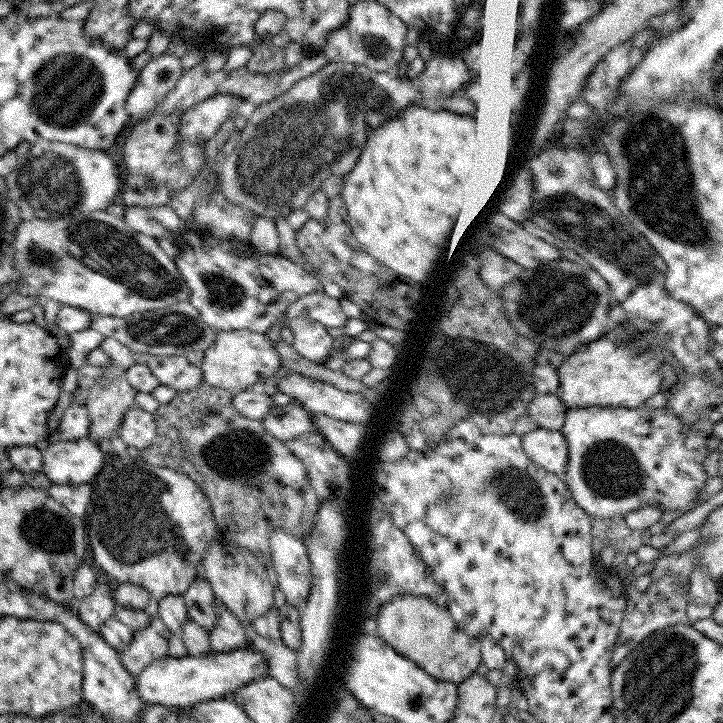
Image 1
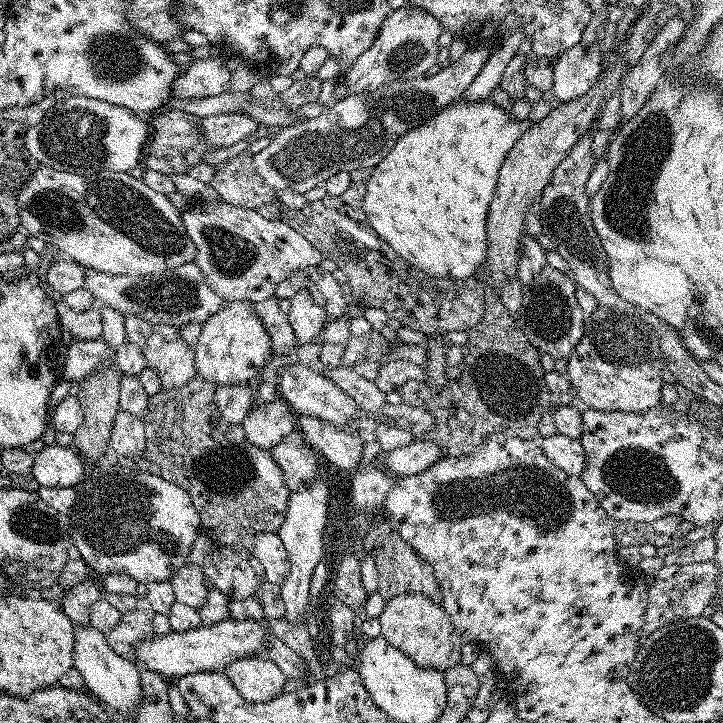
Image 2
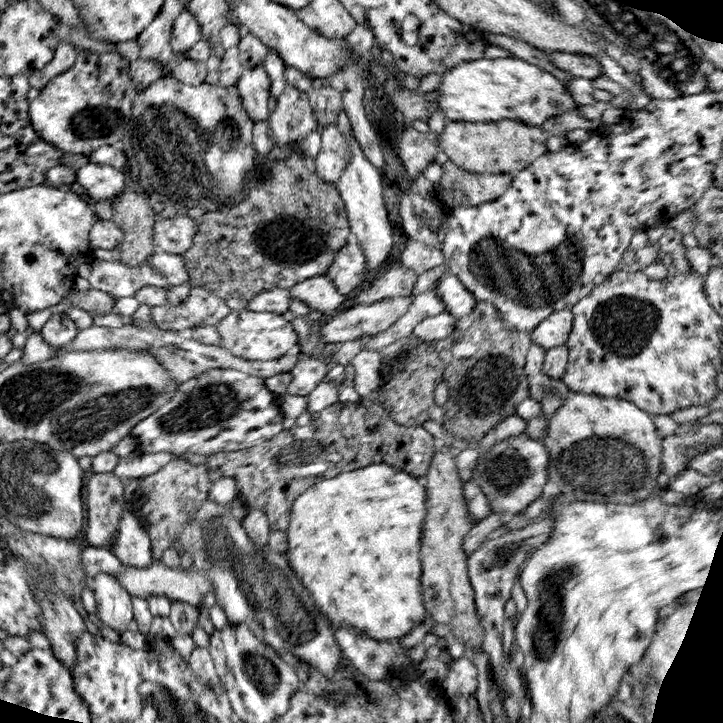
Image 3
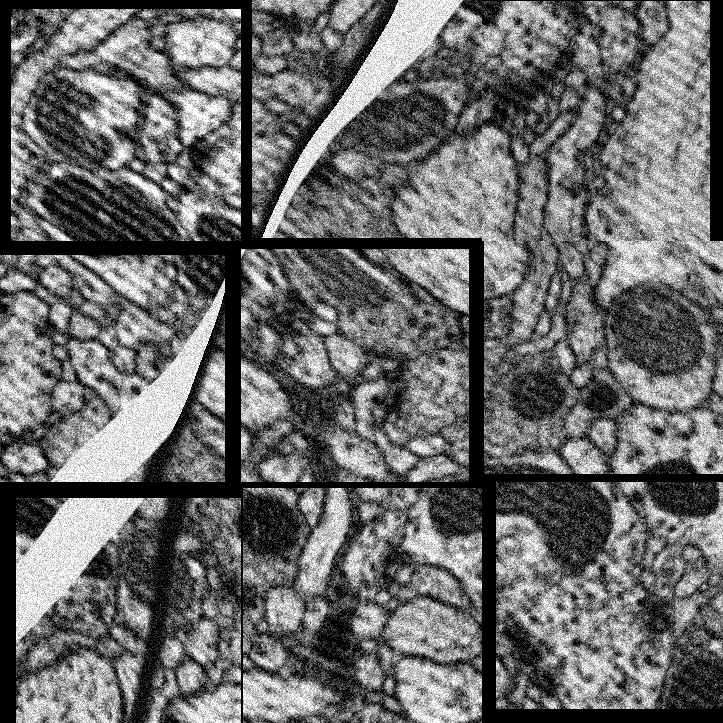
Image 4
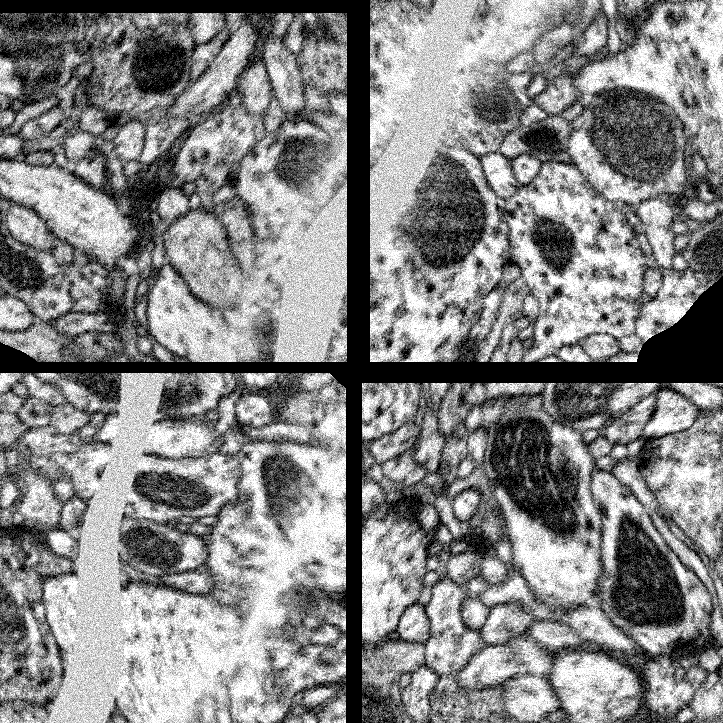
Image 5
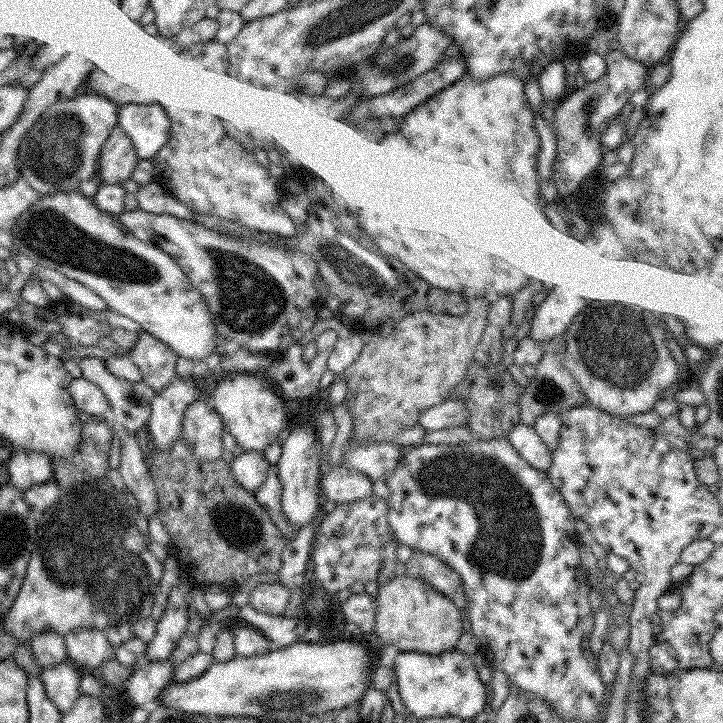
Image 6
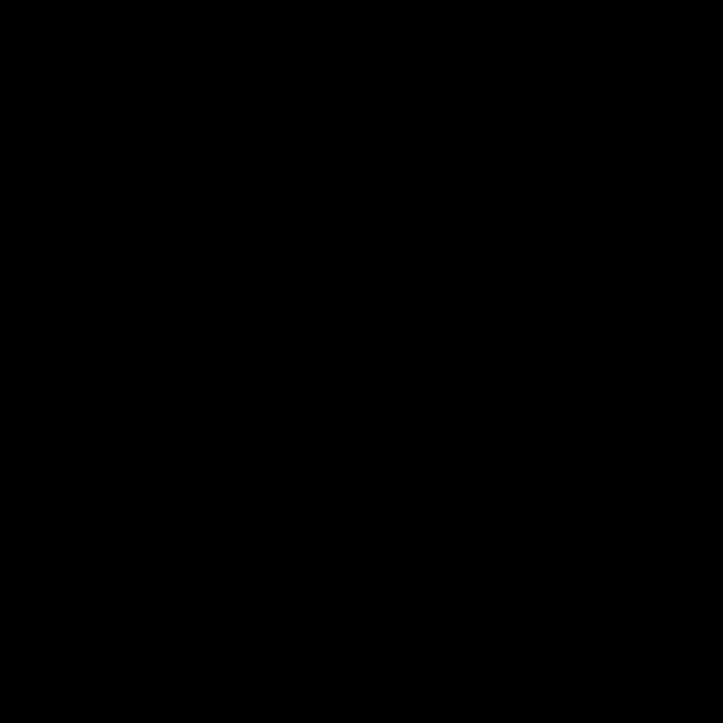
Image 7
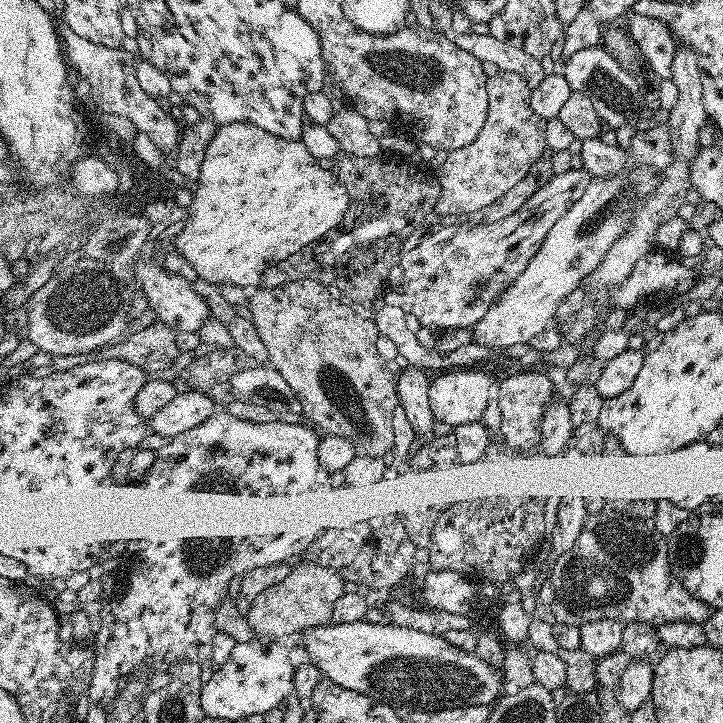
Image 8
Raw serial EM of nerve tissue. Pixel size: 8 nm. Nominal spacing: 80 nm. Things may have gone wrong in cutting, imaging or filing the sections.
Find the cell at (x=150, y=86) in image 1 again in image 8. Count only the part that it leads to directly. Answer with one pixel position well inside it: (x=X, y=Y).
(x=527, y=15)

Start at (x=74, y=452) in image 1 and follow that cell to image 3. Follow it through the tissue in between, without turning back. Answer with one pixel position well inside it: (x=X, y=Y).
(x=103, y=181)

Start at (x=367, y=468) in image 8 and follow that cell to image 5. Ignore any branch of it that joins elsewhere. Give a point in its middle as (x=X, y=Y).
(x=253, y=84)

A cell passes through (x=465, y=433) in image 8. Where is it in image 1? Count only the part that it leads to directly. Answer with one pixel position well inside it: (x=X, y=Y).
(x=287, y=420)

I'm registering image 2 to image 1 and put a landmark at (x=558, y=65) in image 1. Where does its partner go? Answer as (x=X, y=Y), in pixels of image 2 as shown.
(x=608, y=65)

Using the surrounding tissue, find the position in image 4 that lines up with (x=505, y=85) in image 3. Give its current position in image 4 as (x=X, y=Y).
(x=436, y=700)

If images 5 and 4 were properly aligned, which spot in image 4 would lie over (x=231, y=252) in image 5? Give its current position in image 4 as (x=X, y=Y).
(x=456, y=606)

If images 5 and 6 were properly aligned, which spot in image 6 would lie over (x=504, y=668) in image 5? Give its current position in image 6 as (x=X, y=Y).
(x=181, y=407)

